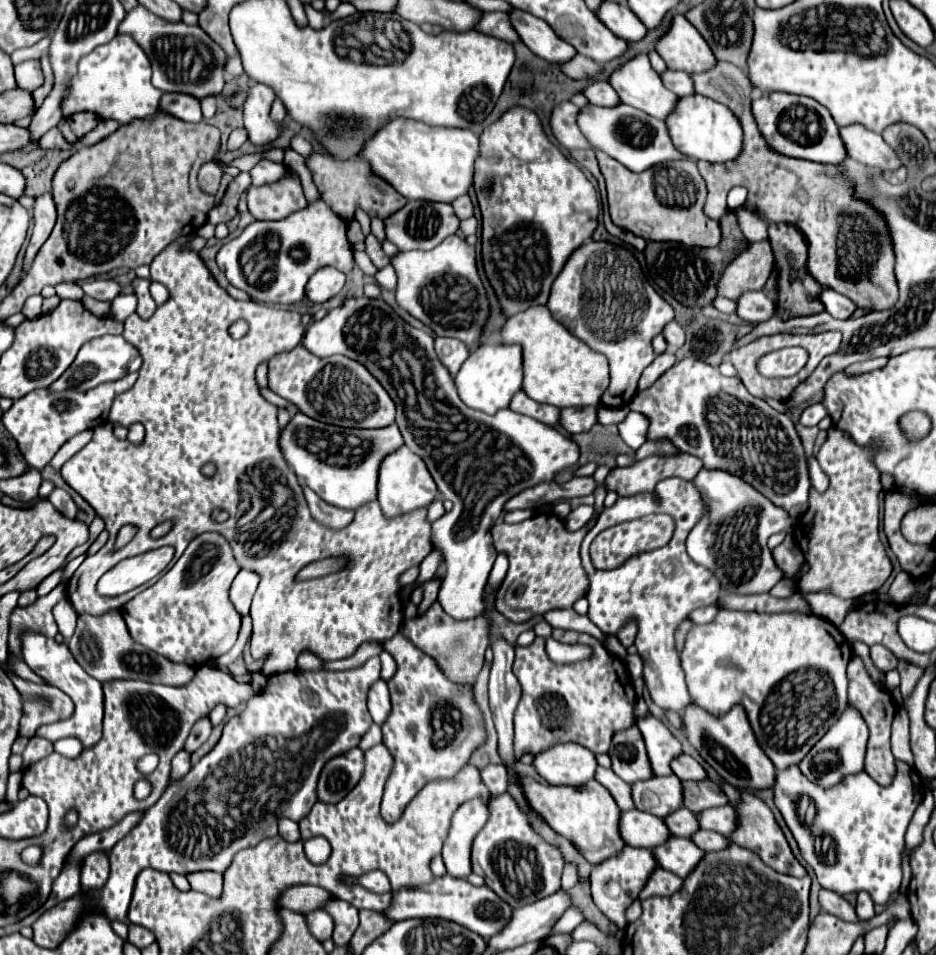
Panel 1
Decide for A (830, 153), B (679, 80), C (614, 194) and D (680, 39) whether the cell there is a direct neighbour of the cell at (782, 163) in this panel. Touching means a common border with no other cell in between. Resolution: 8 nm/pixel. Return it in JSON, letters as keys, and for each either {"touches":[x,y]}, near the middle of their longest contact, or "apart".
{"A":{"touches":[778,152]},"B":{"touches":[692,83]},"C":{"touches":[706,193]},"D":{"touches":[706,70]}}

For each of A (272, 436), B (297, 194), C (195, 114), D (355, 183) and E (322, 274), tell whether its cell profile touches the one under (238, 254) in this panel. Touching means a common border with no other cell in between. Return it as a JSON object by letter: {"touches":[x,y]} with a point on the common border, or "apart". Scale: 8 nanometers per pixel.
{"A":{"touches":[281,306]},"B":{"touches":[282,218]},"C":"apart","D":{"touches":[333,210]},"E":{"touches":[317,270]}}

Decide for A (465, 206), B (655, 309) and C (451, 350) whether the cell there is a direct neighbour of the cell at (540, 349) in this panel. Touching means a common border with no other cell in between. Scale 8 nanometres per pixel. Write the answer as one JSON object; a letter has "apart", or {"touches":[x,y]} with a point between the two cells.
{"A":"apart","B":{"touches":[587,346]},"C":"apart"}

